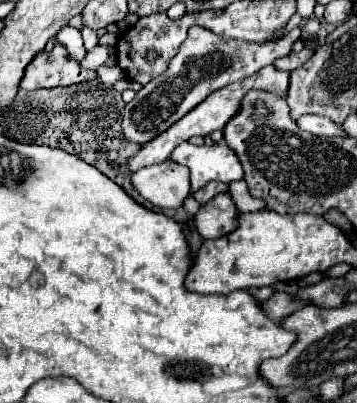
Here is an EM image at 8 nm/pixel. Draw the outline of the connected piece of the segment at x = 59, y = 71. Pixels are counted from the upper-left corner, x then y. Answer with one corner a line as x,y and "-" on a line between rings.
56,43
49,54
43,50
37,58
33,58
33,62
25,68
25,76
19,88
31,92
37,88
71,86
95,78
97,76
93,70
83,70
79,62
69,56
67,48

